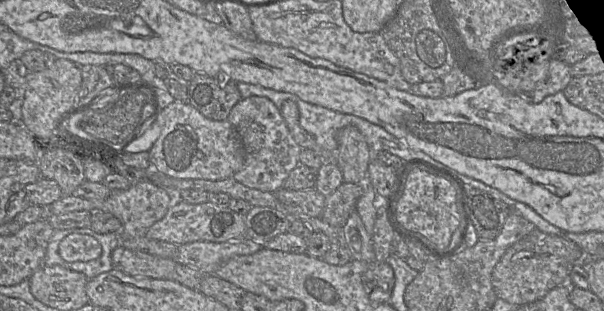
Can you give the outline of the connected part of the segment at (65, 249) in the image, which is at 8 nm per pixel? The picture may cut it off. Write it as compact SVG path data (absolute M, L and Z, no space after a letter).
M71 233L59 244L60 256L68 262L86 262L98 258L102 247L97 239L83 233Z

